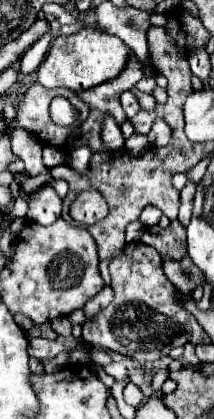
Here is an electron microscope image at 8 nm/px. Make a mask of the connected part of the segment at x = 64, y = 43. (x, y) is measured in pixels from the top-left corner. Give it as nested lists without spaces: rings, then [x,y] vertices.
[[[81,29],[75,35],[59,35],[51,43],[43,63],[39,65],[37,71],[39,83],[47,89],[57,89],[57,87],[67,87],[71,91],[91,89],[95,85],[101,85],[117,77],[125,69],[131,53],[133,51],[119,37],[101,33],[97,29]]]

